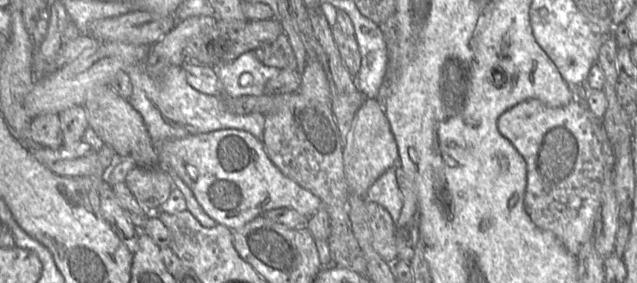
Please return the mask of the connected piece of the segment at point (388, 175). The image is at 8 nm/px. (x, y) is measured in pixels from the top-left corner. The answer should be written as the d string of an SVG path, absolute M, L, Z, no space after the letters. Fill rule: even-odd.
M395 166L387 169L370 186L366 197L368 200L383 206L396 224L403 208L403 197L397 183Z

